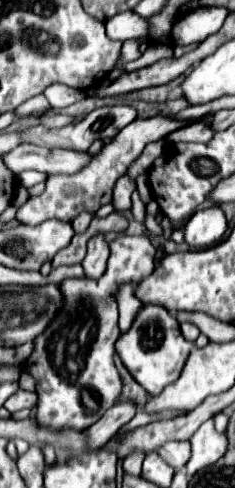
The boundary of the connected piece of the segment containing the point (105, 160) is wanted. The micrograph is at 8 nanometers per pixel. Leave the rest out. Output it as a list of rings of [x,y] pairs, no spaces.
[[[210,114],[202,116],[202,118],[192,118],[192,120],[176,120],[176,118],[170,118],[170,116],[154,116],[154,118],[130,122],[130,126],[122,128],[116,134],[116,138],[110,144],[106,144],[102,148],[102,152],[96,154],[94,160],[88,166],[84,166],[80,172],[76,172],[76,174],[52,174],[48,178],[48,182],[46,182],[46,190],[40,196],[28,200],[18,210],[18,220],[22,224],[26,224],[26,226],[38,226],[38,224],[42,224],[44,220],[50,220],[50,218],[72,222],[82,212],[96,214],[96,210],[100,206],[112,202],[112,190],[114,190],[116,180],[142,154],[146,144],[166,138],[170,132],[174,132],[178,128],[184,128],[186,124],[190,124],[194,120],[200,120],[200,122],[208,124],[208,126],[212,126],[212,116]]]

